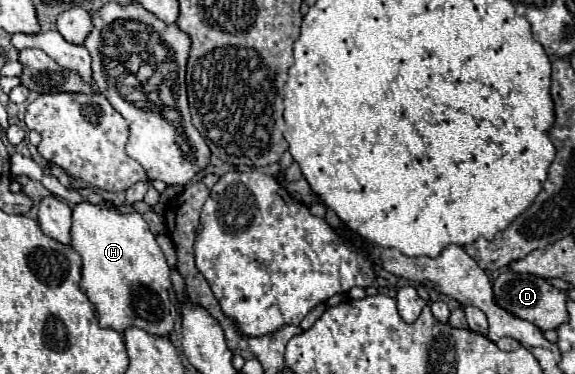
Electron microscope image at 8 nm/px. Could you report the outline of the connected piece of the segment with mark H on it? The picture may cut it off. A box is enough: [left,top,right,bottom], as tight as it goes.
[71,202,177,336]

